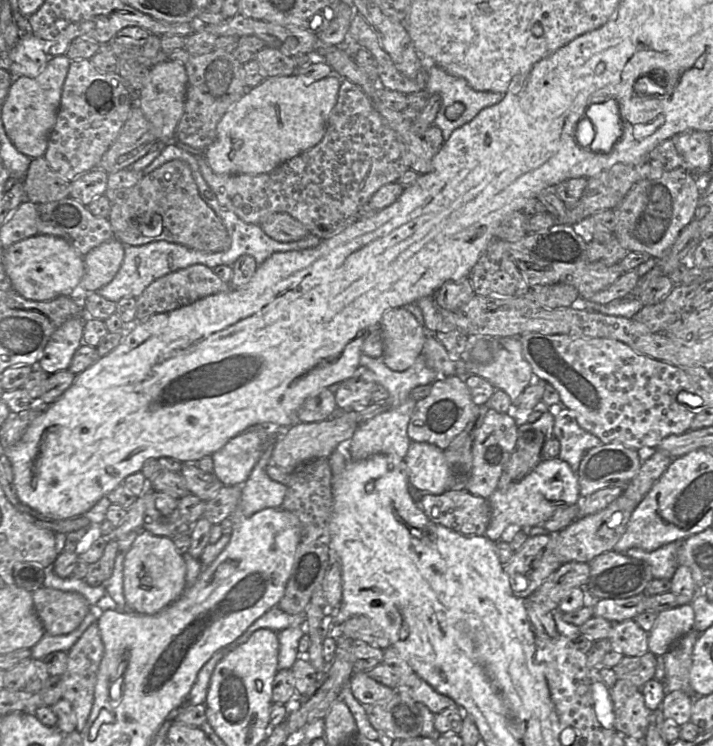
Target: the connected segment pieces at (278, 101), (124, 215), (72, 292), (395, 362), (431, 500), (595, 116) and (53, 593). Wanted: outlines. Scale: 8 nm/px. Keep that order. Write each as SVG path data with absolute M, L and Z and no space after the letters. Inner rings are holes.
M293 74L268 77L258 86L248 89L217 125L217 138L205 150L205 158L210 168L216 174L270 173L283 163L314 147L326 133L329 116L337 102L341 81L336 74L320 80Z
M182 160L169 161L144 175L136 185L127 189L120 189L114 201L110 202L110 214L107 219L111 224L115 238L124 246L141 246L157 241L167 241L202 252L220 252L228 250L231 245L230 236L222 220L203 201L190 166ZM154 214L159 214L162 217L162 232L157 236L145 236L139 231L138 224L146 224L152 230L150 224Z
M38 234L4 249L3 265L14 290L30 301L50 301L60 296L82 296L83 257L66 240Z
M403 308L387 310L379 328L383 334L383 362L393 371L407 370L421 354L426 328Z
M446 490L440 495L423 493L419 506L430 521L465 536L485 535L491 519L488 500L471 494L467 490Z
M609 99L589 105L584 116L591 121L592 127L584 125L583 135L589 141L582 145L593 152L608 153L622 135L622 120L616 100Z
M41 587L32 592L32 598L45 633L53 636L75 630L91 609L87 599L77 592Z

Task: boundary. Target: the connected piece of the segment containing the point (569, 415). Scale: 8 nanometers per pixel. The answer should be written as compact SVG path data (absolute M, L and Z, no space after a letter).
M564 406L554 410L553 436L560 443L558 458L568 463L574 472L578 471L584 452L602 444L597 436L583 429L575 413Z

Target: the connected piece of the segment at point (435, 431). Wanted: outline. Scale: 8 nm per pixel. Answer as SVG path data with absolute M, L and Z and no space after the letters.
M438 378L431 384L429 394L416 402L408 423L408 437L412 442L426 442L445 450L473 418L475 407L464 378Z

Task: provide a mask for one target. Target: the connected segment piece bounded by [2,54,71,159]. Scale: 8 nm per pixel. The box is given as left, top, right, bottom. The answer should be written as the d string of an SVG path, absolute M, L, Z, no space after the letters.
M64 54L50 57L39 76L14 78L8 96L2 106L2 120L6 134L16 148L31 159L43 157L48 139L56 123L61 104L62 90L71 60Z

